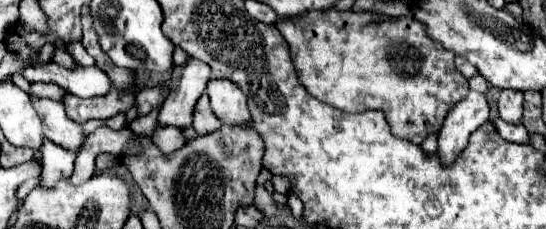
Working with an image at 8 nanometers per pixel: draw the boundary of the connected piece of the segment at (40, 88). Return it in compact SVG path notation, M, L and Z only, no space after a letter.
M31 84L31 92L29 92L33 98L55 98L55 100L61 100L63 96L63 90L55 84Z

